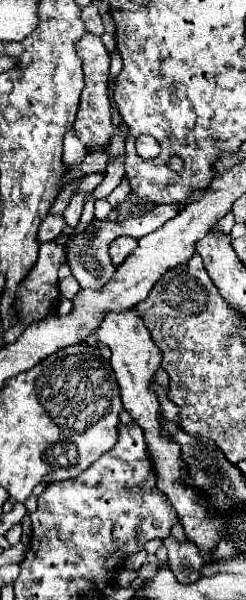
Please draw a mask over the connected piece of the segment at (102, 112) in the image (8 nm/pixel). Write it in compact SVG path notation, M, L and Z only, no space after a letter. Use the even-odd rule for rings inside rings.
M85 33L81 41L77 41L77 53L83 57L83 73L85 73L85 89L81 93L81 105L75 119L73 129L81 143L91 151L103 151L111 139L113 125L109 113L109 97L107 97L107 79L109 79L109 53L97 35Z

